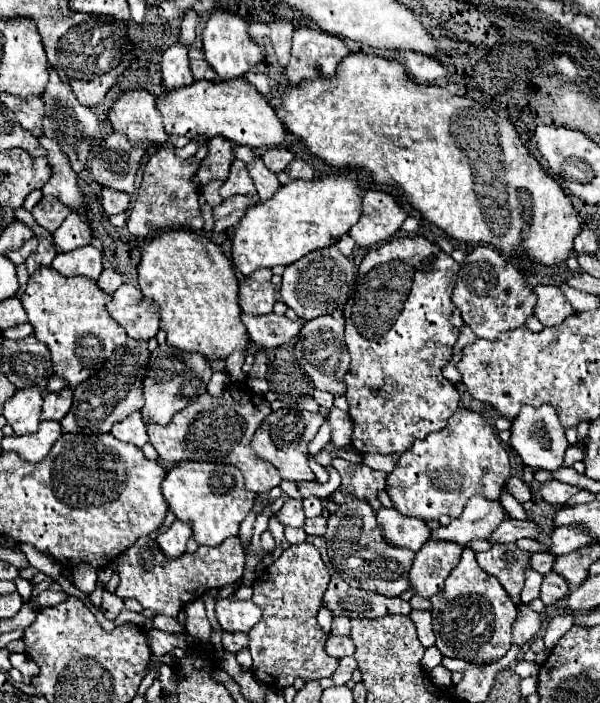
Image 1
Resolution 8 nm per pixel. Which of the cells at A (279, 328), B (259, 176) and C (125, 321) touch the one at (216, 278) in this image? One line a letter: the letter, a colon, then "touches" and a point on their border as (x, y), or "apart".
A: touches (246, 329)
B: apart
C: touches (152, 302)

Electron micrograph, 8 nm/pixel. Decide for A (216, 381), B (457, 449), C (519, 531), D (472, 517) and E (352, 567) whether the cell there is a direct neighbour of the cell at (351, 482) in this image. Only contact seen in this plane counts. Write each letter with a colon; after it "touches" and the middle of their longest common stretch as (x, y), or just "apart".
A: apart
B: touches (385, 480)
C: apart
D: apart
E: touches (358, 499)

